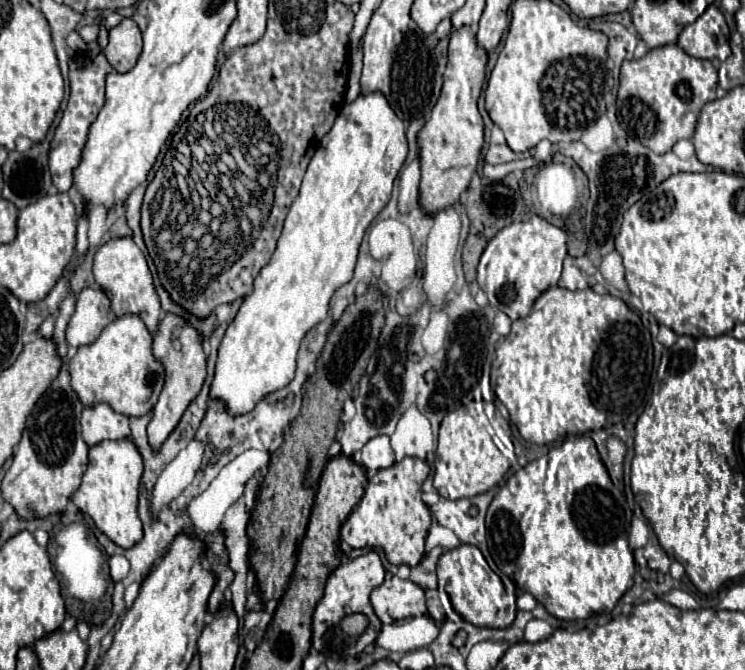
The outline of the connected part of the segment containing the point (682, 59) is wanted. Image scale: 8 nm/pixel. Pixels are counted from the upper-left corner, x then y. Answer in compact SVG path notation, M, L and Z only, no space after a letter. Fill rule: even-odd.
M664 45L648 51L638 61L624 61L618 89L620 127L654 153L666 153L680 139L690 139L700 109L716 99L718 73L708 59L690 57L678 45Z

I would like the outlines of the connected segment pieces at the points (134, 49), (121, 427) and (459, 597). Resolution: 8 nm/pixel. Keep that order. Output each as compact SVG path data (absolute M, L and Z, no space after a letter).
M124 17L116 27L108 31L108 45L104 55L108 63L120 71L130 71L142 53L142 33L132 17Z
M98 403L82 411L82 439L92 447L104 439L124 439L130 435L128 417L112 411L110 405Z
M460 545L452 551L446 551L438 561L436 573L438 573L438 587L448 593L454 611L464 621L476 627L496 627L496 629L506 629L508 625L512 625L516 615L514 597L506 593L501 578L488 567L478 547Z

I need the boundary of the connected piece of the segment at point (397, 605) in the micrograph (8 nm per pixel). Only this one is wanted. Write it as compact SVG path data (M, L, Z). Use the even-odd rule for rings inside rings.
M392 577L372 591L372 607L382 623L426 615L424 589L412 581Z

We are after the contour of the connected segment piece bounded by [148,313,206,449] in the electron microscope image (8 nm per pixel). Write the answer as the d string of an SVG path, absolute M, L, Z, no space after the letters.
M166 313L162 317L158 331L154 335L152 351L156 359L164 363L166 369L166 383L156 407L152 409L152 421L148 425L148 441L154 449L158 449L166 441L166 437L174 431L190 401L200 393L206 379L206 353L202 349L200 333L194 327L188 327L184 319L176 319L176 315L172 313Z

